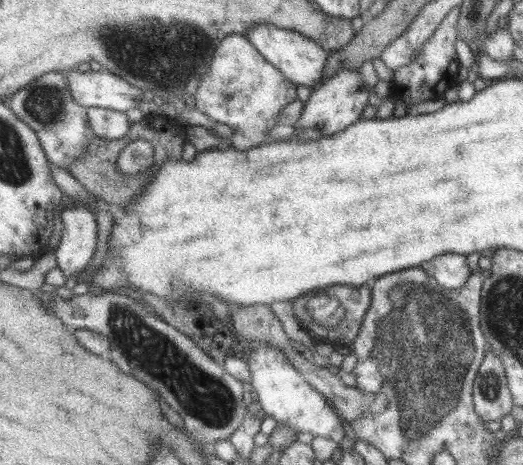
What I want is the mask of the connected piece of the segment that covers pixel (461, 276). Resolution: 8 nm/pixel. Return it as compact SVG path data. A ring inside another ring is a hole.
M442 253L428 261L423 261L420 266L446 289L461 288L470 275L465 255L457 253Z

